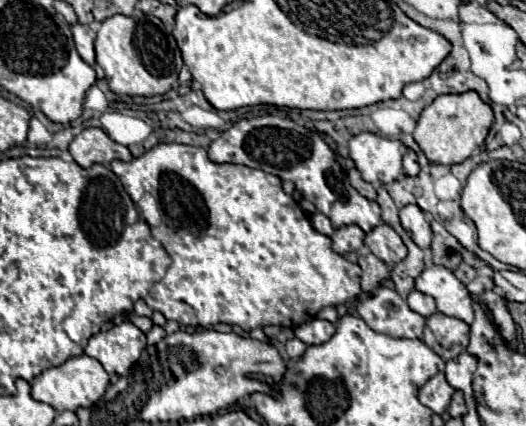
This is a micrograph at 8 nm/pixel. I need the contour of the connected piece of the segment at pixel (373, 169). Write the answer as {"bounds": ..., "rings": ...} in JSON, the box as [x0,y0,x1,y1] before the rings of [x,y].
{"bounds":[348,132,404,184],"rings":[[[362,132],[352,136],[348,152],[362,178],[370,184],[390,184],[402,172],[404,146],[398,140]]]}

